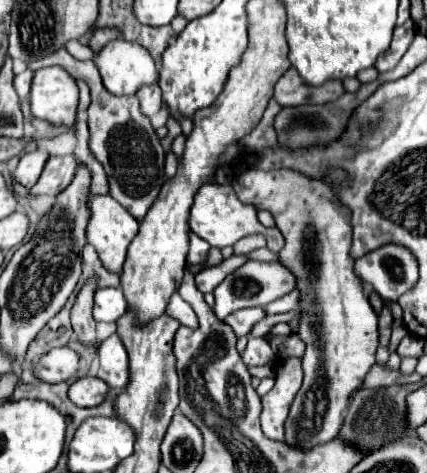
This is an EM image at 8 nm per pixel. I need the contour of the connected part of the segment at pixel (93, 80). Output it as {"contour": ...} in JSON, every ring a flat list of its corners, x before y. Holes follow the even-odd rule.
{"contour":[[64,48,52,52,44,60,34,60,28,64,32,70,38,70,42,66,62,66,66,72,70,72,76,78,82,78,88,88,92,102,88,106,88,126,90,126,90,152,94,158,104,166,110,194,138,220,144,218,150,204,156,200,162,184,164,184,164,148,160,144,158,134,150,126,150,120,140,112,138,98,136,96,114,96,110,94,100,80,98,68,92,60,80,62,72,54,68,54],[132,122,132,126,128,126]]}

